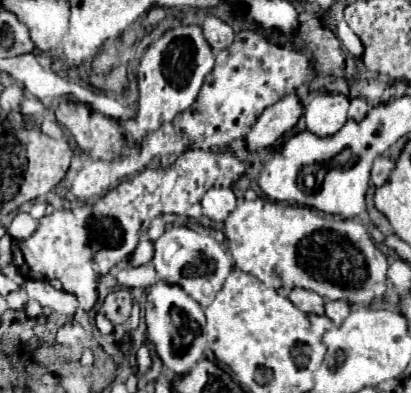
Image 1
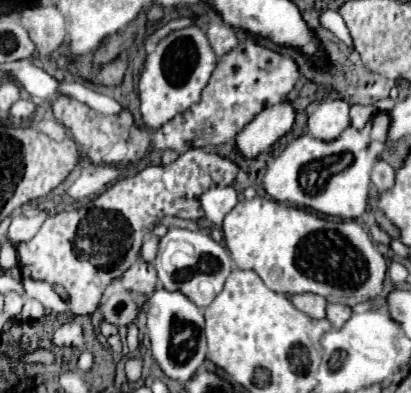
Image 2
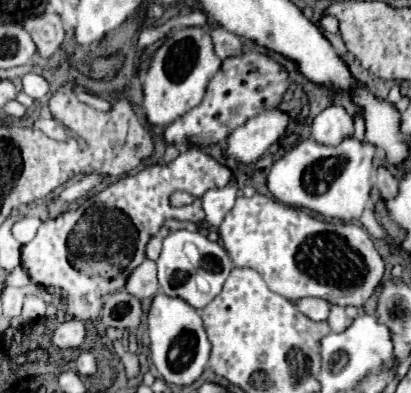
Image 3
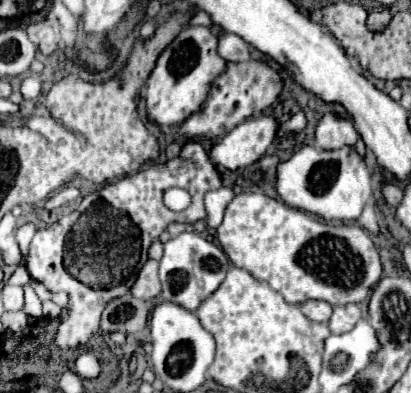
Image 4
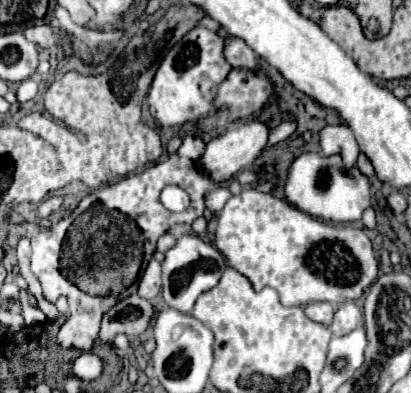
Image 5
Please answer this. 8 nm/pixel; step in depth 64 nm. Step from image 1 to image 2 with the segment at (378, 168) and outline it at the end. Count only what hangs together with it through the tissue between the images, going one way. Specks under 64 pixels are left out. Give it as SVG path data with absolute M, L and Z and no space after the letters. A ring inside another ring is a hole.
M378 160L374 164L374 170L372 170L372 182L380 192L392 188L392 184L394 184L394 168L388 162Z

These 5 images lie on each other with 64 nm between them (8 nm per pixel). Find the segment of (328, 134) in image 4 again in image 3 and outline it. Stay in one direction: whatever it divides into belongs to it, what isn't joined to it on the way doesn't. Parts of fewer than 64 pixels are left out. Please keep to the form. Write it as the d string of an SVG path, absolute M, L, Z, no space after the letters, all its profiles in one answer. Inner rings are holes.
M332 104L332 106L324 108L312 120L312 138L320 144L336 146L352 134L354 134L352 116L338 104Z

